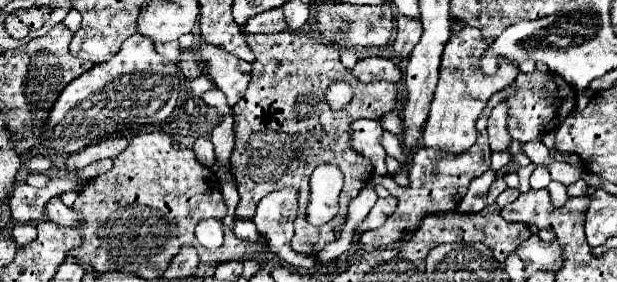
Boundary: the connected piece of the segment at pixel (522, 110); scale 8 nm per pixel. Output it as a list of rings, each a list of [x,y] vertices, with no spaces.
[[[540,71],[520,73],[514,83],[518,91],[514,97],[508,99],[510,105],[508,131],[516,141],[532,141],[538,135],[556,129],[564,121],[564,117],[572,113],[576,105],[576,89],[566,85],[566,81],[556,73],[540,73]]]

